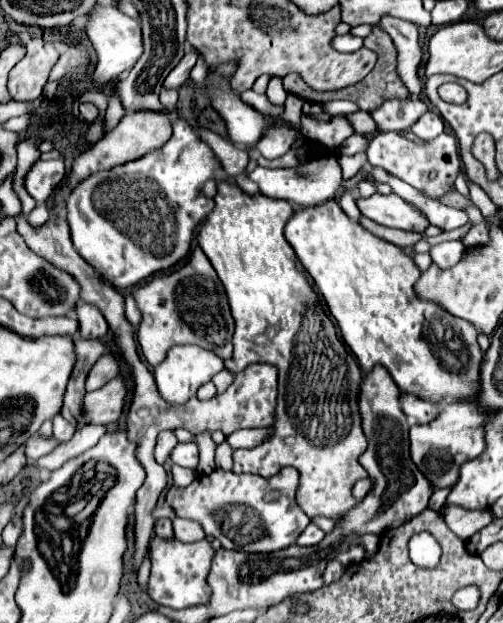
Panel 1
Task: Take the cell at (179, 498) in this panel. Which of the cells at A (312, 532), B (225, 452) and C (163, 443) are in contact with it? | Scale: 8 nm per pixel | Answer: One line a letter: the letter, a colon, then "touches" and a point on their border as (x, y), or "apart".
A: touches (301, 531)
B: touches (223, 469)
C: apart

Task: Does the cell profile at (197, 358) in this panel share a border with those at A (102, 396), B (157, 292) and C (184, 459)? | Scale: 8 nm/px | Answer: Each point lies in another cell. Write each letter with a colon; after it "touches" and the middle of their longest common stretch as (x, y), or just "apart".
A: apart
B: touches (191, 344)
C: apart

